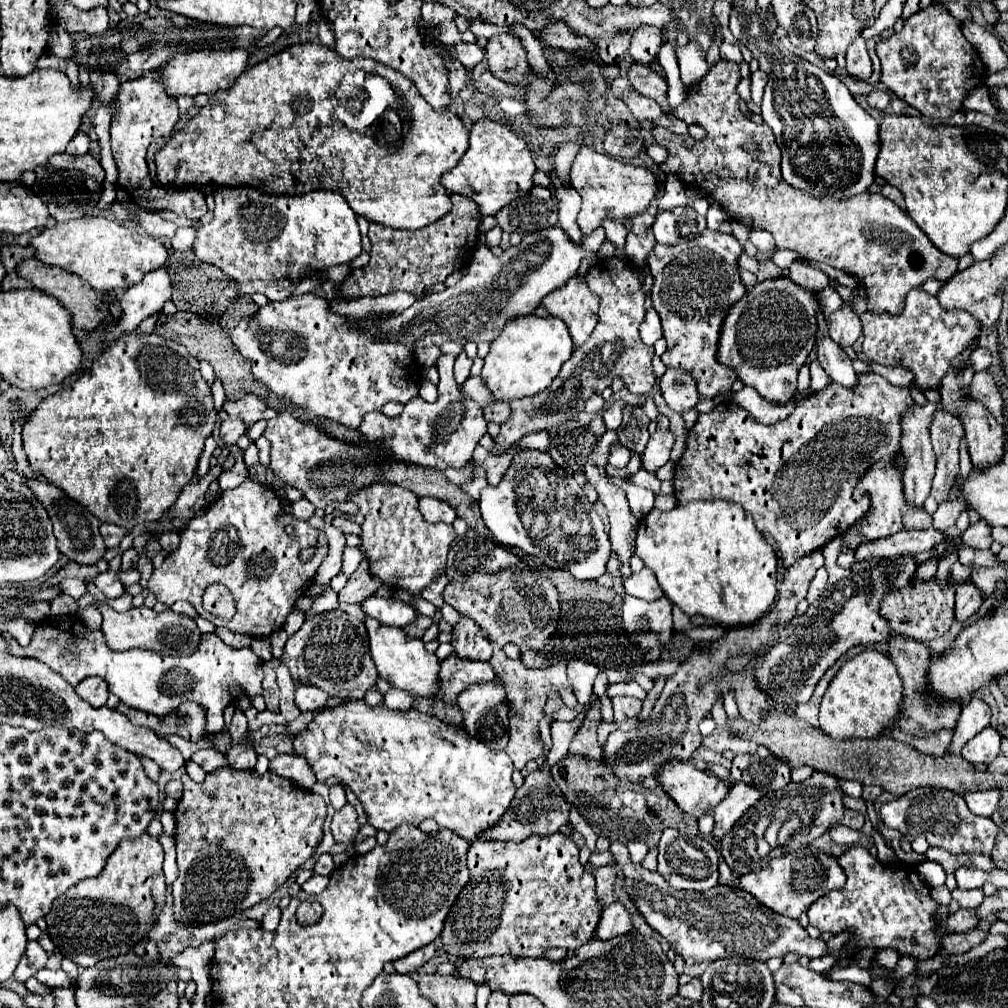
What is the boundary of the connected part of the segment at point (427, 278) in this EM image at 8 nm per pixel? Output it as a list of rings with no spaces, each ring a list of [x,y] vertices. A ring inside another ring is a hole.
[[[451,194],[451,202],[453,208],[449,210],[449,214],[421,230],[405,232],[385,228],[381,224],[371,224],[369,228],[369,240],[373,246],[369,252],[371,260],[365,268],[353,270],[349,274],[349,278],[341,284],[341,294],[347,300],[363,296],[383,296],[393,290],[405,290],[421,296],[425,288],[437,282],[445,282],[449,274],[461,270],[471,260],[477,248],[481,214],[477,210],[477,204],[467,196]]]

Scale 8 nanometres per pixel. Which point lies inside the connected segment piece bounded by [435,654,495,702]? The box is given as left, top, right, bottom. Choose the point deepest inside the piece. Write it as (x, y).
(456, 674)

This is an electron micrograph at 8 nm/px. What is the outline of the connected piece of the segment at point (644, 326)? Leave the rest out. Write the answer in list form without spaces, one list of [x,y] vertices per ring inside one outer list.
[[[649,308],[647,314],[645,314],[645,320],[641,322],[641,340],[643,340],[647,346],[653,346],[661,336],[663,336],[661,318],[657,316],[657,312],[655,312],[653,308]]]

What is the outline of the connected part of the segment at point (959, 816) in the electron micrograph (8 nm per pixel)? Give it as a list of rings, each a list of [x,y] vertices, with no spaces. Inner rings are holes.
[[[929,786],[909,790],[905,796],[883,804],[881,818],[887,828],[895,828],[901,834],[921,832],[931,846],[939,846],[951,854],[969,854],[969,852],[971,854],[973,852],[991,854],[993,844],[995,844],[995,836],[999,832],[991,818],[971,814],[963,796],[959,796],[951,790],[929,788]]]

